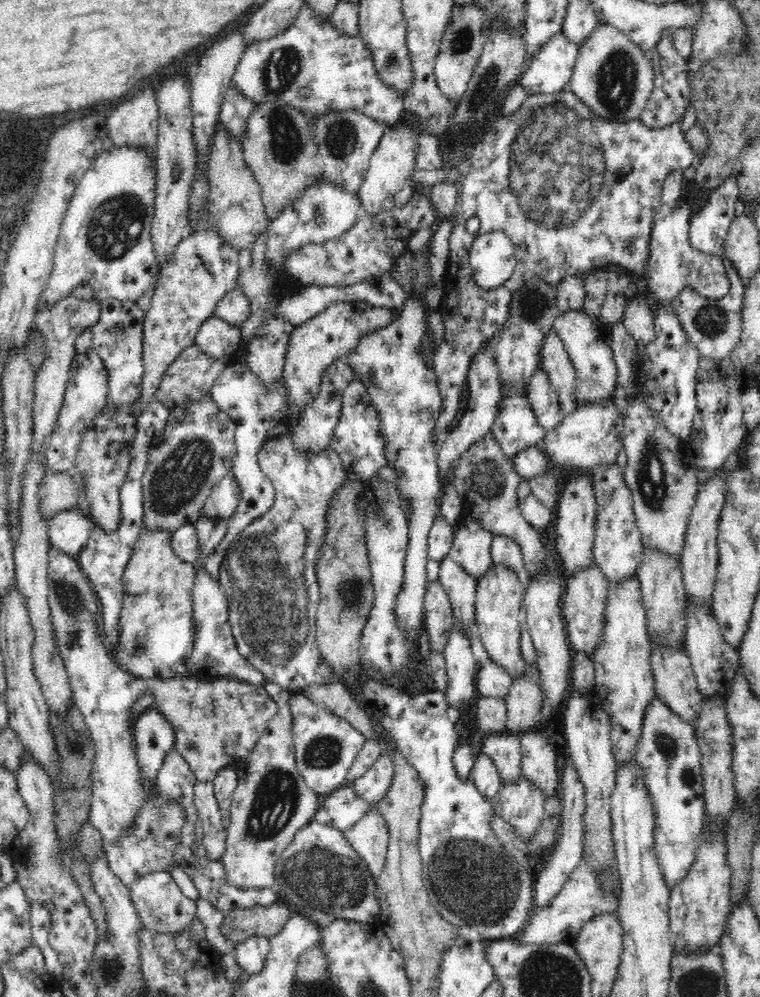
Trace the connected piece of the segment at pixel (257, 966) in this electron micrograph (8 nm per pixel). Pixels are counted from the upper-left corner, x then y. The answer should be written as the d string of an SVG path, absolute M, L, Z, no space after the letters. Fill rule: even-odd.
M260 935L249 936L235 947L238 964L248 976L261 972L269 950L269 938Z

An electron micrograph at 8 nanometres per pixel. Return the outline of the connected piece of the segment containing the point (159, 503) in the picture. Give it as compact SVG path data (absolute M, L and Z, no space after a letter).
M211 393L205 394L196 402L170 410L164 430L148 450L148 462L141 480L146 529L174 531L186 523L194 524L197 521L214 485L232 470L232 458L236 454L235 426L234 419L220 410Z

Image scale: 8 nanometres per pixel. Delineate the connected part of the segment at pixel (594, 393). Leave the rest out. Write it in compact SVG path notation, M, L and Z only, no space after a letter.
M567 310L553 320L553 331L562 339L569 358L576 371L577 407L596 401L602 405L615 403L617 388L617 364L614 352L609 346L611 331L600 323L596 317L582 310Z

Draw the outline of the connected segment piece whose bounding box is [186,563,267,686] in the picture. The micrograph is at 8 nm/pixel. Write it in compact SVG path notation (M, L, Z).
M194 564L196 578L192 590L193 620L195 624L194 648L188 656L186 665L192 673L198 674L199 680L204 683L215 682L224 678L236 678L250 685L264 686L267 681L257 668L254 668L237 649L234 642L233 628L229 624L229 606L224 592L206 569Z

